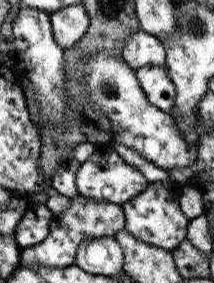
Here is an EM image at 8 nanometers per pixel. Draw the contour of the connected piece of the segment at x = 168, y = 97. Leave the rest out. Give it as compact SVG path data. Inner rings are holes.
M143 66L136 70L136 76L149 103L164 113L171 113L175 106L176 89L168 70L163 66Z

